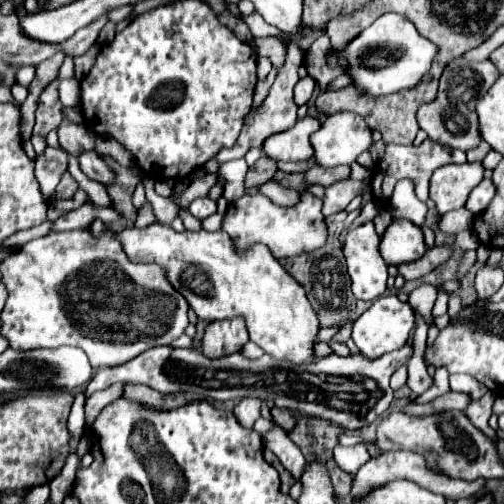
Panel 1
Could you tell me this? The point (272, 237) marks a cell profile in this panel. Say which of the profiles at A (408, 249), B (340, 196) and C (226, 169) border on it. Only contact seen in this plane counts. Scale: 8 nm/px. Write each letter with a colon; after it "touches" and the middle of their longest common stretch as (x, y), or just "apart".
A: apart
B: touches (321, 208)
C: touches (237, 198)

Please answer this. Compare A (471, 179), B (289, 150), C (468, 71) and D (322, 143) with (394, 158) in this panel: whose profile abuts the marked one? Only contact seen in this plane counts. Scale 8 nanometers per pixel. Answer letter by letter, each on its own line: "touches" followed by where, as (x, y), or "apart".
A: touches (435, 170)
B: apart
C: touches (446, 145)
D: touches (382, 153)

